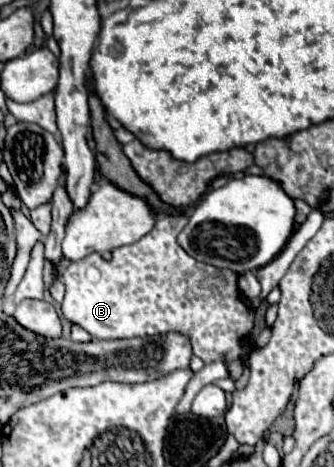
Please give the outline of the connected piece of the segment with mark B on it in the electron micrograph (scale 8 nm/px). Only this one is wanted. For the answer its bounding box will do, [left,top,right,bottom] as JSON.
[62,212,254,368]

